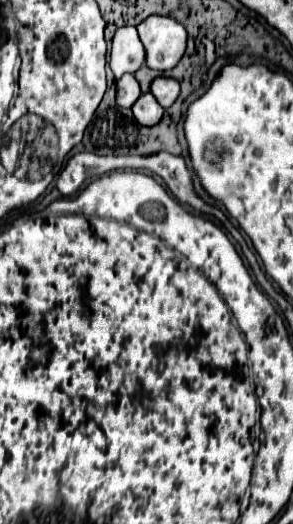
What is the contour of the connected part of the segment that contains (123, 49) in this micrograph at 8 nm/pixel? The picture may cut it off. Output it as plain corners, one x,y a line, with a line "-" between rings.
135,26
119,28
111,42
111,60
109,60
109,68
113,70
115,78
119,80
123,74
135,74
143,66
145,52
137,36
137,28

